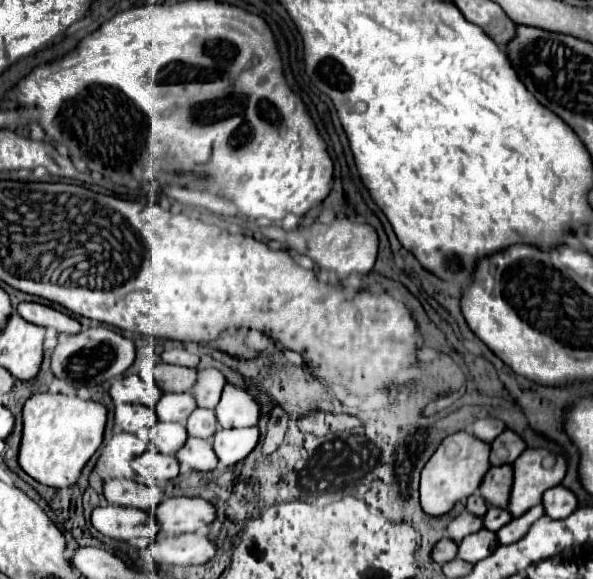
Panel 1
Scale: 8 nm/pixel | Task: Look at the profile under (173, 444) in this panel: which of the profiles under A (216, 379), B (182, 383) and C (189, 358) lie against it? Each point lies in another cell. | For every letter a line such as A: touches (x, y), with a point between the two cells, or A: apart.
A: apart
B: apart
C: apart

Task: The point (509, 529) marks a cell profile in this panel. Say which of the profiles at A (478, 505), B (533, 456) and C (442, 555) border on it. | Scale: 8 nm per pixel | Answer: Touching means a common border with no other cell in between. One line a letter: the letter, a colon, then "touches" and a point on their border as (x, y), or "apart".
A: apart
B: touches (526, 510)
C: apart

